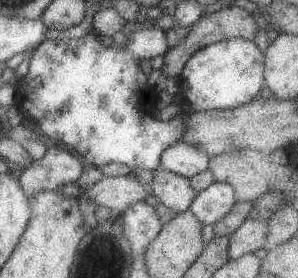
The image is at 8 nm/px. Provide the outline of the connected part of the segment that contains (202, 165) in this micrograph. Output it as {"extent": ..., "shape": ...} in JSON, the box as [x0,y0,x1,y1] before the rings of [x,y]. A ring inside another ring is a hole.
{"extent":[160,141,209,177],"shape":[[[178,141],[162,152],[160,169],[191,177],[209,169],[209,156],[198,146]]]}

